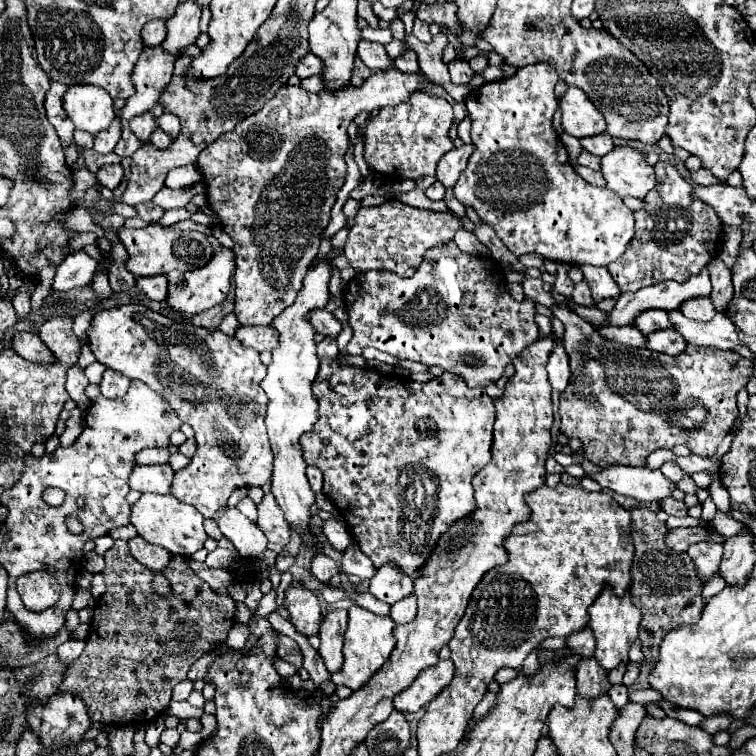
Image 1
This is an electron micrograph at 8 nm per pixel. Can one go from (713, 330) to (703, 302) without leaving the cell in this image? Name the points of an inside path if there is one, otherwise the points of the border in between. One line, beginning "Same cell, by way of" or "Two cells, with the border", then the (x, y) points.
Two cells, with the border (679, 310), (684, 317), (701, 322), (711, 321), (717, 313)

